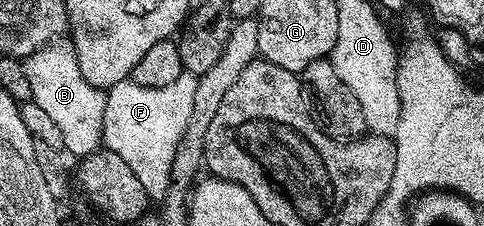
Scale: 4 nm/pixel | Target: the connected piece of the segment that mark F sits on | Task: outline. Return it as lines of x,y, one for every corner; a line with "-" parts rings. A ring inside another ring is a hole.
183,73
167,87
142,87
129,79
107,90
103,148
114,151
114,155
119,155
126,167
138,175
149,198
163,199
168,194
174,155
194,111
194,91
198,91
196,78
197,74

